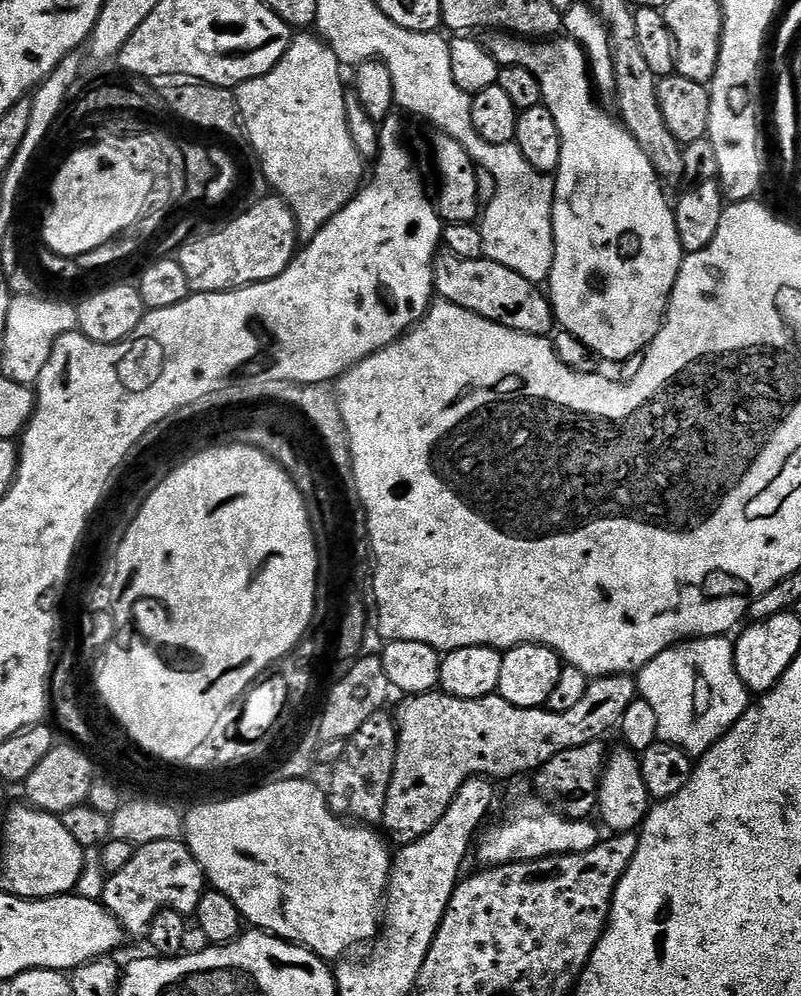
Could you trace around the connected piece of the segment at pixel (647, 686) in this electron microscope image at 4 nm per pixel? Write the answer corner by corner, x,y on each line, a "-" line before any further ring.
722,635
702,636
698,640
683,641
675,644
672,648
666,649
662,654
658,654
658,658
654,658
645,668
640,669
638,673
638,692
646,702
650,702
650,707
654,709
654,714
658,714
659,743
673,744
682,749
682,751
687,752
689,756
699,758
703,756
705,752
709,752
709,750
730,731
734,726
734,722
738,722
738,718
742,718
742,714
748,709
750,693
736,669
736,645
731,639
728,639
729,637
727,635

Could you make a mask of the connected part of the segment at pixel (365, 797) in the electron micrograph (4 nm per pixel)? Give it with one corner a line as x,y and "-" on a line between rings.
377,714
371,716
362,726
362,730
358,730
349,738
348,749
346,754
342,754
342,758
338,758
338,762
331,765
332,781
326,787
326,795
328,805
332,807
335,816
347,818
352,822
376,822
372,820
383,821
388,810
388,791
390,790
390,782
394,778
394,766
396,765
396,755
400,749
400,733
398,724
395,719
392,720
385,714

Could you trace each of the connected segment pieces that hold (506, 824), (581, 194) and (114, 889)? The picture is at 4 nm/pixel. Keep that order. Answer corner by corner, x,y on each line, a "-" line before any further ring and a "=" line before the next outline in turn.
528,796
522,797
521,800
518,801
517,804
514,805
513,808
509,810
508,817
506,817
505,820
502,821
501,824
498,825
497,828
493,830
493,832
485,831
483,833
483,836
485,835
484,841
482,841
483,840
483,836
482,836
482,839
479,841
478,844
478,852
480,848
480,860
482,862
481,865
495,866
498,864
518,864
530,860
544,860
545,858
547,858
547,856
565,856
566,854
570,854
571,852
585,852
586,850
590,850
594,845
600,843
602,839
601,829
599,827
597,827
598,829
596,829
595,826
591,824
593,822
591,819
585,818
582,820
570,820
568,819
567,815
560,813
559,816
559,814
556,813
554,809
552,809
555,807
549,806
547,803
545,803
543,799
540,798
535,798
535,799
536,800
531,800
531,798
=
492,30
485,36
488,37
483,37
484,49
501,66
510,64
522,66
526,70
530,70
534,74
534,78
538,78
538,86
542,86
542,104
553,114
556,126
558,126
558,137
561,138
561,158
554,173
556,189
552,195
554,262
552,263
552,272
546,281
546,291
552,302
552,315
555,323
559,327
561,324
574,339
581,340
594,355
601,356
604,360
624,361
630,358
632,354
645,351
664,324
664,317
668,314
668,303
674,290
674,282
678,278
680,267
686,255
684,247
680,245
680,239
678,238
678,226
676,225
676,214
673,205
670,200
668,204
667,198
664,197
665,185
662,183
660,175
654,170
654,166
650,166
650,158
646,158
642,146
638,146
638,142
634,142
634,138
629,134
628,129
620,123
619,119
611,111
608,113
606,109
599,108
592,101
594,85
588,71
588,60
585,58
584,52
573,40
567,38
544,38
537,42
535,39
521,38
503,30
=
183,839
150,842
137,847
134,858
123,870
111,873
104,884
102,903
118,922
123,924
129,937
143,937
158,910
173,908
185,914
195,913
206,890
204,869
194,858

